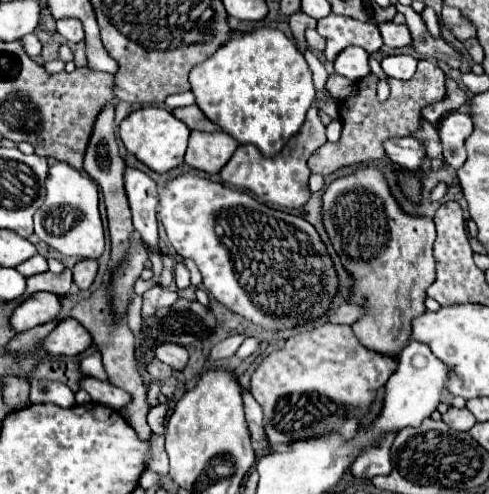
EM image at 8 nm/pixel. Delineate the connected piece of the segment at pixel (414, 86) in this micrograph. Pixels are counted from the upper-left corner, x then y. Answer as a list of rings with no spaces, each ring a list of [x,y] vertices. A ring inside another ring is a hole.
[[[425,59],[419,61],[417,71],[409,81],[397,81],[397,79],[387,77],[387,83],[391,87],[391,93],[389,93],[389,99],[385,99],[385,103],[377,99],[379,77],[375,73],[369,73],[365,79],[357,81],[355,93],[339,101],[339,107],[341,107],[339,119],[343,123],[341,139],[337,143],[327,141],[323,147],[319,147],[311,155],[309,159],[311,173],[327,177],[341,167],[349,167],[349,165],[357,165],[365,161],[377,161],[377,159],[389,161],[389,157],[385,155],[383,143],[393,137],[413,135],[421,127],[421,121],[423,121],[421,109],[445,97],[445,73],[437,65]]]

